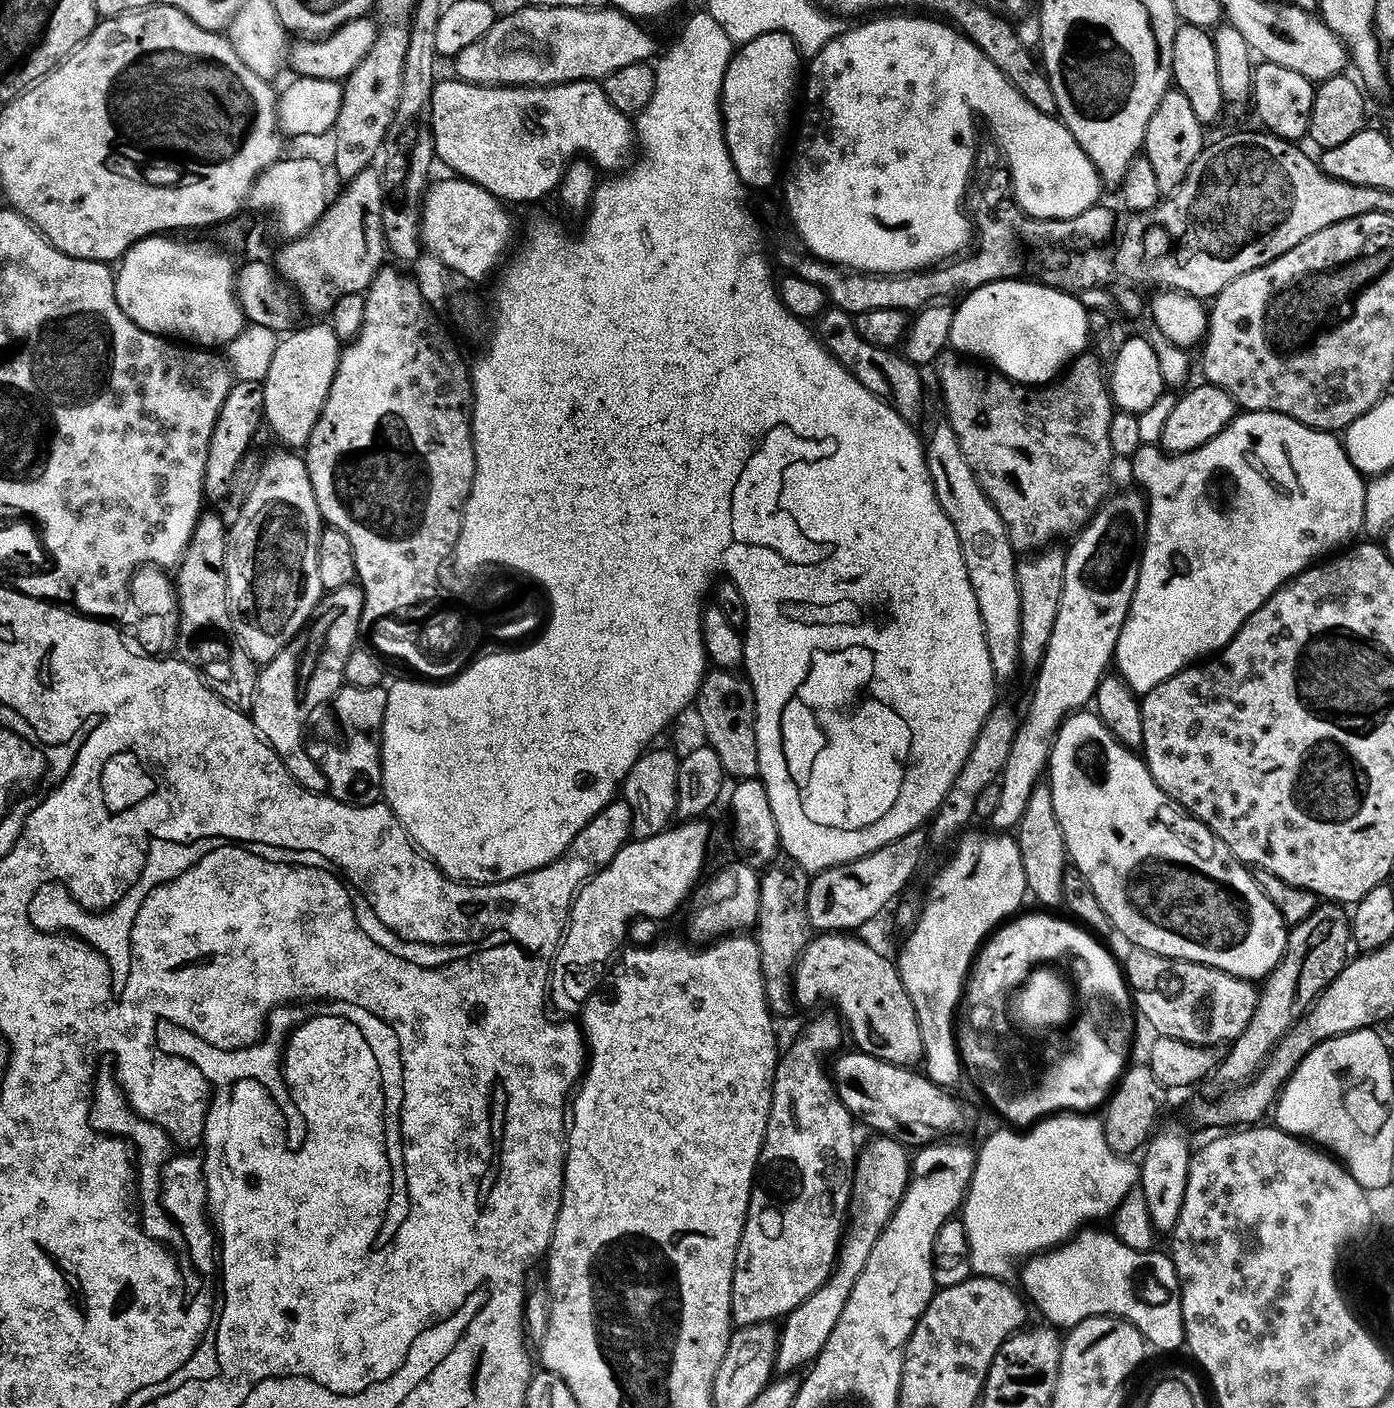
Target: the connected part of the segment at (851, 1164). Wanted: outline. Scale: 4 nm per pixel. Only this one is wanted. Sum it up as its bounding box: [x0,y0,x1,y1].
[730,1016,858,1326]

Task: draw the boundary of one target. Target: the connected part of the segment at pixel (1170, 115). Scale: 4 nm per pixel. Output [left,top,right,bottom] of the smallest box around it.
[1142,86,1206,194]

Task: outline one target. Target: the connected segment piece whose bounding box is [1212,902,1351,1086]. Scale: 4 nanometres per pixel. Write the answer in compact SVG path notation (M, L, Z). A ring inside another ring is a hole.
M1324 902L1310 913L1310 915L1289 929L1287 946L1278 966L1271 974L1265 977L1259 989L1255 1004L1254 1014L1250 1022L1238 1039L1234 1040L1229 1047L1230 1053L1223 1055L1213 1072L1213 1081L1224 1082L1226 1086L1238 1086L1250 1080L1263 1067L1269 1053L1276 1047L1277 1041L1281 1039L1302 1017L1304 1012L1312 1006L1313 1002L1324 991L1325 986L1344 968L1351 943L1351 923L1347 913L1341 905L1334 902Z

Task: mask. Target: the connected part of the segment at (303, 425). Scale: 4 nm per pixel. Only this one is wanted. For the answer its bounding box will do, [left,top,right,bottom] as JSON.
[263,322,342,450]

